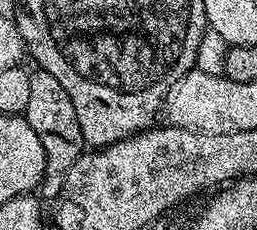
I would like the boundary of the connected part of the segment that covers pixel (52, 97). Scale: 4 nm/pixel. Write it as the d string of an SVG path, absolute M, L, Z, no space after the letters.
M35 69L30 76L28 108L24 117L32 128L32 132L36 132L36 136L40 136L40 144L44 144L46 176L42 179L40 187L41 197L43 199L61 199L67 172L87 149L84 136L80 132L80 120L76 120L76 108L72 108L72 96L68 96L68 92L64 92L64 88L57 82L56 76L48 76L48 72Z

